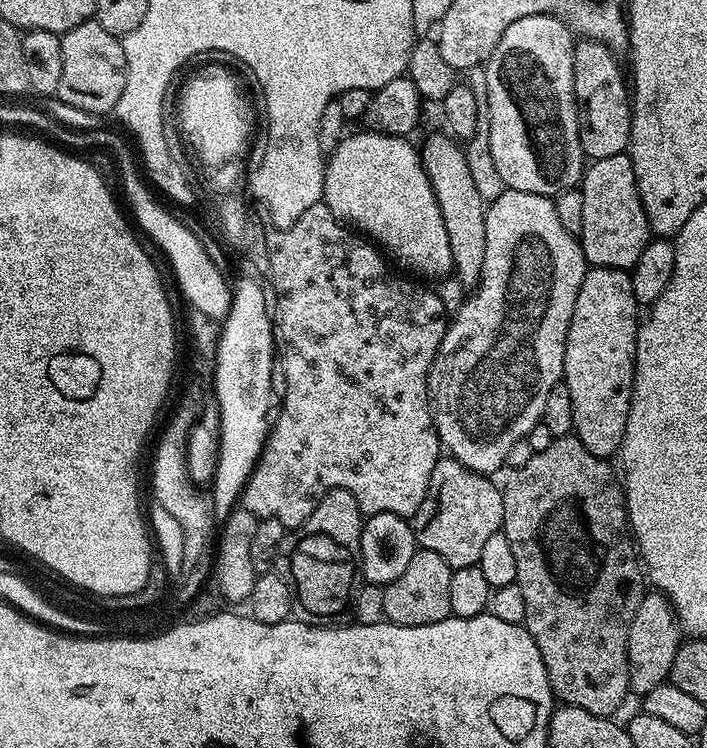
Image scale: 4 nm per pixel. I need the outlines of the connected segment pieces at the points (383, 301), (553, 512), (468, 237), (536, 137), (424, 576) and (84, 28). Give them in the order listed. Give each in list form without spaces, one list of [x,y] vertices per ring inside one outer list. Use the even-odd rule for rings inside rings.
[[[322,202],[310,206],[310,210],[306,210],[306,214],[298,218],[298,222],[294,222],[294,226],[278,228],[269,233],[268,276],[272,279],[273,290],[276,291],[274,320],[278,325],[278,368],[279,371],[280,368],[284,371],[284,401],[281,404],[279,401],[274,423],[265,439],[264,449],[260,452],[260,459],[257,460],[252,475],[244,486],[242,506],[261,520],[274,518],[282,522],[285,530],[291,530],[302,526],[302,522],[310,518],[314,506],[318,506],[318,502],[328,491],[332,488],[341,488],[350,490],[350,494],[354,494],[361,513],[368,516],[383,512],[392,514],[392,364],[432,364],[434,362],[438,354],[438,346],[450,323],[442,306],[440,293],[433,289],[431,292],[427,288],[429,285],[419,279],[409,278],[399,271],[391,272],[388,269],[389,261],[382,255],[381,249],[375,243],[365,239],[363,235],[353,231]]]
[[[557,436],[552,439],[550,446],[541,452],[533,452],[526,466],[511,469],[507,474],[508,481],[503,481],[504,494],[504,526],[506,542],[510,542],[510,551],[514,554],[516,567],[516,584],[522,588],[525,599],[525,618],[523,625],[534,638],[538,646],[538,654],[542,654],[542,662],[548,671],[552,695],[557,701],[572,704],[575,708],[586,710],[595,716],[611,717],[624,704],[624,699],[630,696],[628,686],[628,635],[630,622],[634,622],[634,614],[642,602],[646,591],[646,576],[642,571],[642,561],[634,543],[628,522],[628,505],[624,499],[624,489],[618,479],[615,467],[611,468],[609,461],[602,456],[590,454],[586,446],[575,436]]]
[[[441,132],[430,135],[424,144],[421,143],[421,160],[445,223],[455,279],[462,282],[466,290],[472,290],[480,282],[486,256],[486,201],[474,183],[467,153],[451,135]]]
[[[542,13],[534,14],[518,19],[506,27],[501,35],[501,40],[489,57],[484,73],[486,74],[486,90],[488,91],[488,109],[490,110],[490,154],[494,154],[494,166],[498,174],[502,174],[502,182],[505,188],[514,190],[526,190],[530,194],[542,194],[553,198],[561,192],[577,187],[581,183],[586,167],[586,157],[580,145],[580,131],[578,130],[578,118],[576,117],[576,99],[574,98],[574,62],[572,61],[572,49],[574,47],[574,33],[558,17],[544,16]]]
[[[420,548],[410,558],[410,566],[394,578],[394,582],[383,585],[384,620],[389,624],[402,626],[430,626],[434,622],[442,622],[452,616],[450,610],[450,578],[453,568],[442,558],[442,554],[434,554],[434,550]]]
[[[95,18],[74,26],[60,36],[62,46],[62,79],[56,96],[70,106],[104,118],[115,113],[118,98],[126,87],[126,50],[121,37],[110,34]]]

